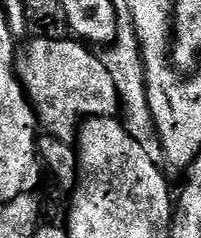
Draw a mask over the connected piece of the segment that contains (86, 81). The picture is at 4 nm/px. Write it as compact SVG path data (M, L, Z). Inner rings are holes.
M35 37L29 42L31 44L25 54L23 51L16 69L41 129L59 140L70 142L77 137L79 126L85 118L119 113L120 93L114 78L93 49L74 38ZM56 88L60 88L60 92L56 92Z

